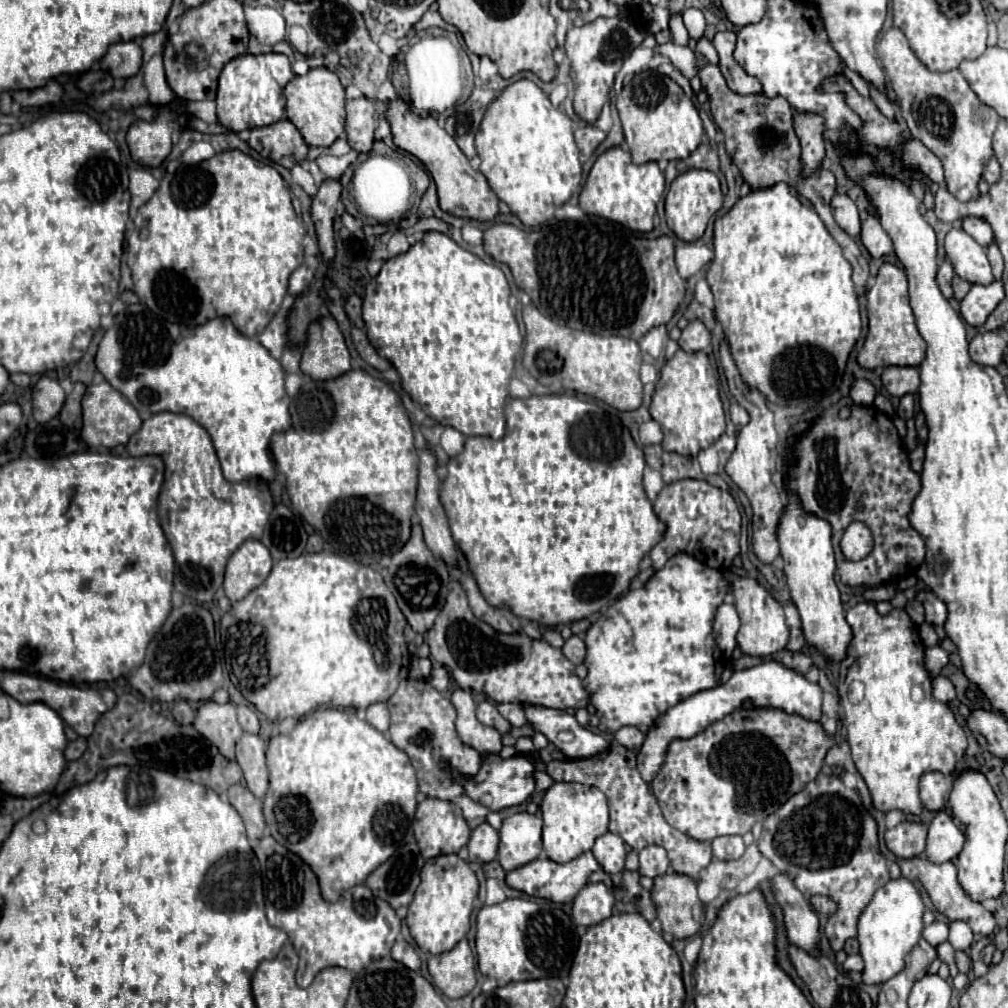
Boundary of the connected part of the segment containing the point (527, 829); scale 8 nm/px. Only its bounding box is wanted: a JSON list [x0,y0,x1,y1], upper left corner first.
[498,813,542,871]

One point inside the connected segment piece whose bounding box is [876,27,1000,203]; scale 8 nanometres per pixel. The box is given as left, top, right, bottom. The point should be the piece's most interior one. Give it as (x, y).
(941, 110)

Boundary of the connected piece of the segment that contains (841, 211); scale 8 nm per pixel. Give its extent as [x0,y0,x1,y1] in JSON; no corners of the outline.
[832,195,860,237]

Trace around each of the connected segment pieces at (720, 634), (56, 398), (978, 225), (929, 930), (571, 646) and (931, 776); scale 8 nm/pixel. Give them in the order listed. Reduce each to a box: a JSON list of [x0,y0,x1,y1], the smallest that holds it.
[[714,603,740,657],[32,377,64,423],[962,217,994,249],[924,921,948,945],[562,635,586,665],[920,773,950,811]]

